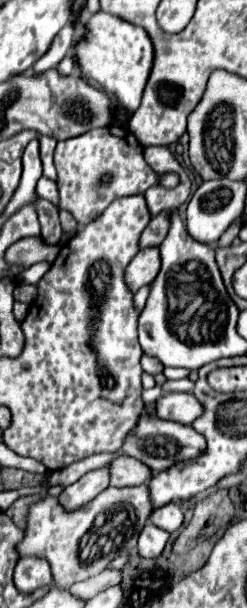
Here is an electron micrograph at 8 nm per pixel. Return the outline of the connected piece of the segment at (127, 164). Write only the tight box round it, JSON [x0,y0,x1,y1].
[54,126,178,226]

